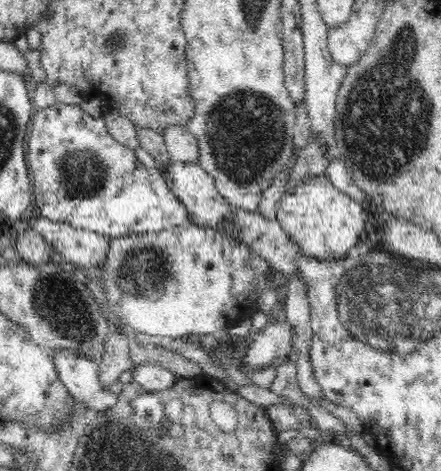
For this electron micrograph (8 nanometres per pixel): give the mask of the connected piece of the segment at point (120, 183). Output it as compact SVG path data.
M56 104L38 110L31 116L25 152L27 166L32 175L35 205L42 217L52 222L71 224L105 237L127 234L154 234L167 228L187 226L188 209L169 189L160 168L148 169L135 155L135 151L120 144L106 128L102 116L93 117L84 112L80 104Z

